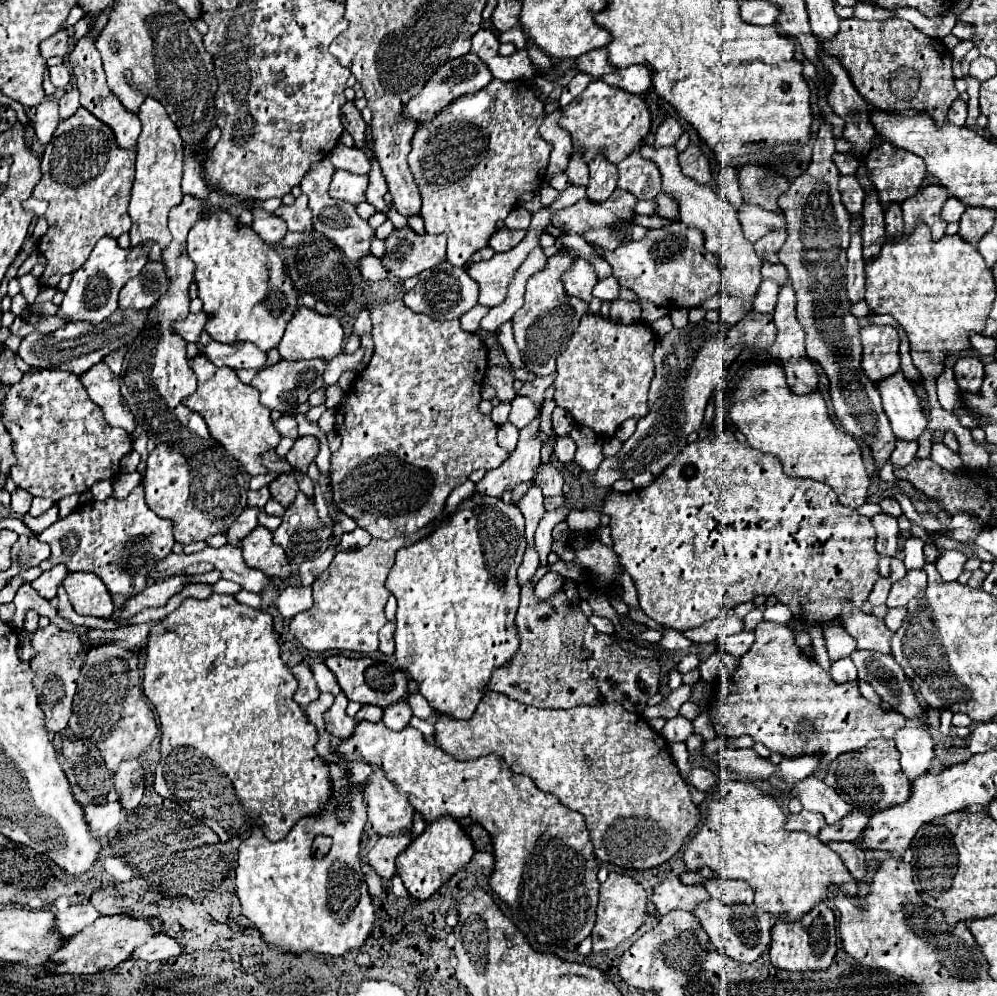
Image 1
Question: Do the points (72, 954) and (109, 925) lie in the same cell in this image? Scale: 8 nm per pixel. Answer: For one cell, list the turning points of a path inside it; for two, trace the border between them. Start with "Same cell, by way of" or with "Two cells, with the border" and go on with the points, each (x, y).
Same cell, by way of (88, 937)

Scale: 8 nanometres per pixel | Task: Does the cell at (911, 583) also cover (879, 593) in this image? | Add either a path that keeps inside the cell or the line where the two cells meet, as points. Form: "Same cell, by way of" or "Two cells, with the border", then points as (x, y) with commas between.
Two cells, with the border (886, 604), (887, 597), (889, 596), (889, 591), (892, 587), (892, 582)

